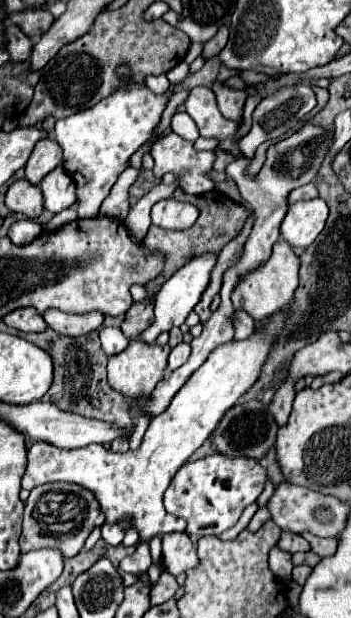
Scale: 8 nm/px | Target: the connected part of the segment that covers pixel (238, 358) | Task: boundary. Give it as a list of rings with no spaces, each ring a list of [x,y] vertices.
[[[292,305],[270,315],[268,321],[258,327],[250,337],[242,341],[228,341],[216,347],[210,357],[196,369],[196,373],[186,381],[186,385],[172,399],[170,407],[150,419],[144,441],[138,451],[114,453],[102,445],[86,445],[80,449],[58,449],[50,443],[36,441],[28,449],[28,469],[22,479],[22,487],[32,491],[38,485],[54,481],[72,481],[90,491],[94,491],[100,501],[106,523],[102,525],[102,539],[116,547],[122,543],[124,531],[118,527],[116,519],[122,515],[132,517],[132,527],[138,529],[140,541],[150,541],[154,535],[164,535],[166,531],[186,531],[186,521],[166,513],[162,505],[162,495],[170,485],[176,471],[188,461],[188,457],[210,437],[222,415],[238,403],[238,399],[254,385],[260,377],[260,369],[270,355],[282,327],[286,325],[286,315]]]

